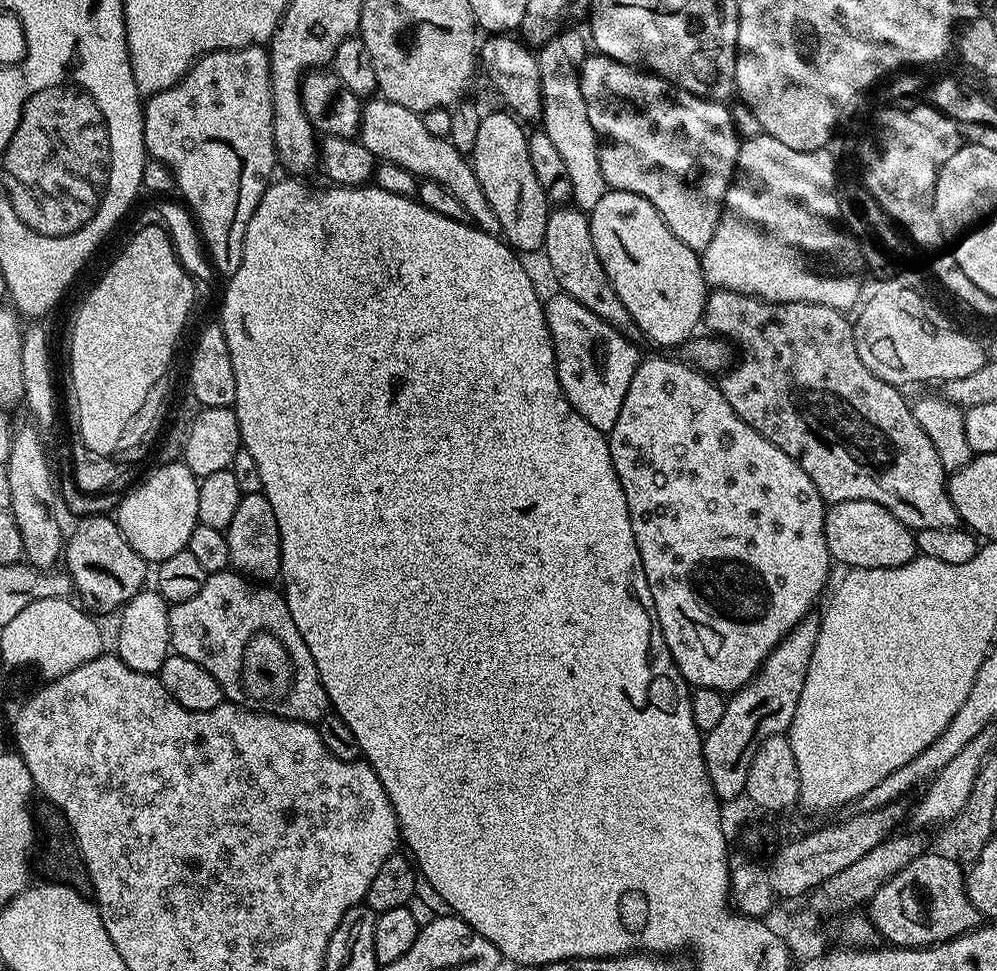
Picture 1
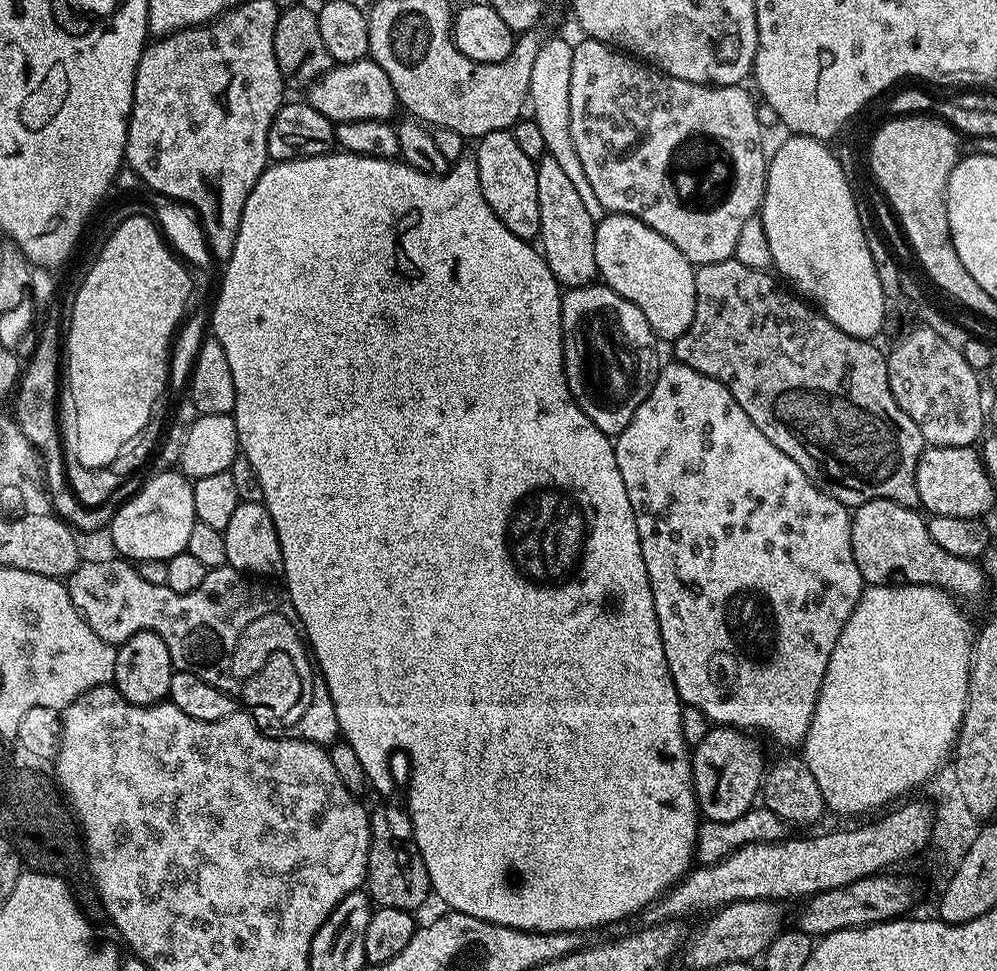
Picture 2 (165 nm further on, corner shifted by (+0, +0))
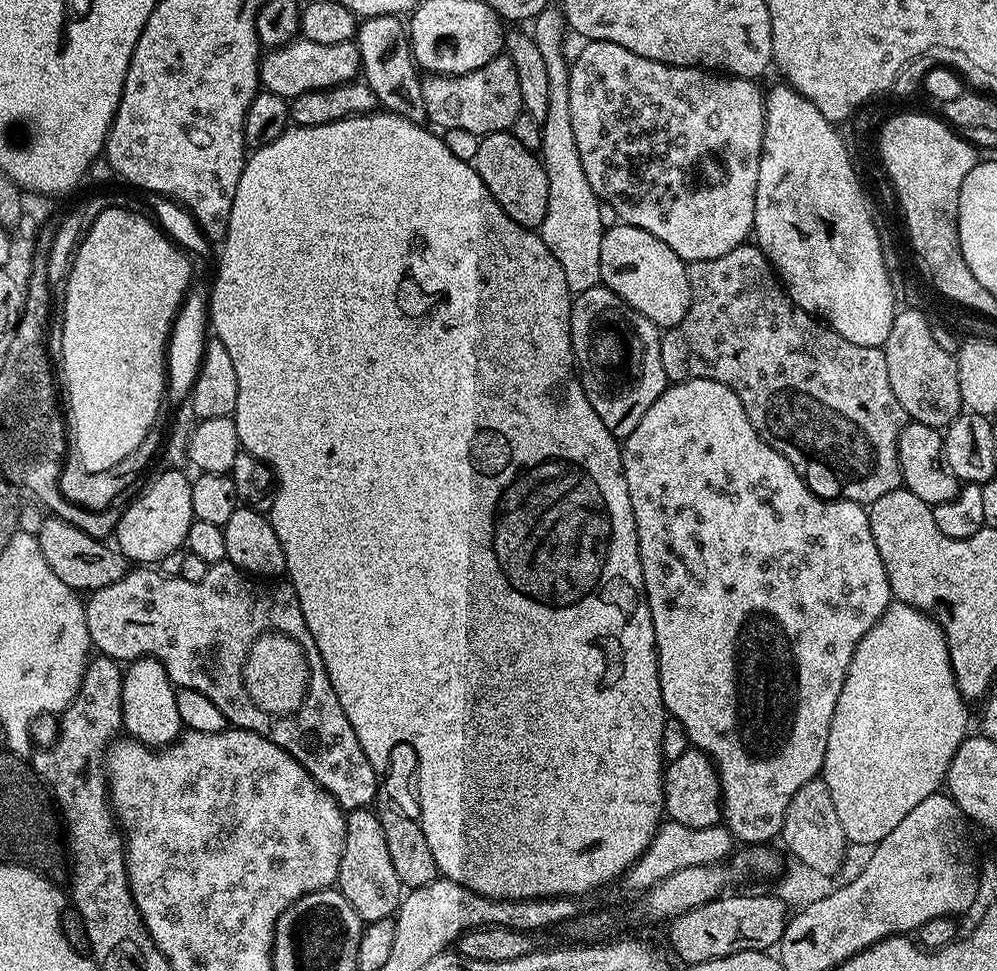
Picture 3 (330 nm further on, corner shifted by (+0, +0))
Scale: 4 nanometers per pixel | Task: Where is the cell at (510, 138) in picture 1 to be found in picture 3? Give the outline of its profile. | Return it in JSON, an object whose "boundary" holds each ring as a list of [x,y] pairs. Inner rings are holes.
{"boundary":[[[511,131],[492,132],[481,139],[474,161],[476,176],[482,178],[485,192],[492,195],[514,222],[523,228],[539,229],[548,213],[548,183],[541,157],[527,149]]]}

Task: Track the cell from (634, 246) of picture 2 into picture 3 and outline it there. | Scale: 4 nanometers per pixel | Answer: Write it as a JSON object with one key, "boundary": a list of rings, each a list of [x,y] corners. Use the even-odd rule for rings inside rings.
{"boundary":[[[626,223],[607,229],[602,238],[600,278],[603,287],[622,298],[661,330],[667,330],[686,318],[692,291],[685,261],[666,242],[641,228]]]}

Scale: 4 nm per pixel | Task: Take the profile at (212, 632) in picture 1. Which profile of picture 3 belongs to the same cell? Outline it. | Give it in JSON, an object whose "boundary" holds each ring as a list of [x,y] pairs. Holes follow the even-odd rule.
{"boundary":[[[229,562],[211,565],[202,582],[186,582],[181,576],[163,576],[159,570],[151,567],[136,566],[118,578],[118,582],[97,588],[87,597],[84,606],[86,626],[92,647],[99,655],[117,662],[140,660],[143,656],[160,660],[177,688],[189,688],[206,694],[206,698],[210,698],[210,702],[222,710],[231,727],[262,734],[262,738],[282,746],[282,750],[289,752],[340,803],[341,808],[367,808],[376,798],[378,773],[374,766],[370,766],[370,758],[362,754],[358,734],[354,734],[354,726],[350,726],[350,718],[346,718],[346,710],[342,710],[342,702],[338,702],[338,694],[334,694],[334,686],[330,686],[318,646],[314,646],[314,638],[310,638],[310,630],[302,618],[296,592],[291,583],[278,583],[282,582],[261,582]],[[267,636],[288,640],[296,648],[306,648],[300,652],[304,662],[304,688],[299,694],[298,704],[290,710],[278,712],[264,708],[252,696],[248,686],[246,670],[250,656],[259,640]]]}

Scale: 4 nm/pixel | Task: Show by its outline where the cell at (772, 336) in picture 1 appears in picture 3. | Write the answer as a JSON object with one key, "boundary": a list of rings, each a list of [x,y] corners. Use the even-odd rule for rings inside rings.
{"boundary":[[[755,243],[740,244],[734,250],[730,250],[730,254],[722,254],[718,258],[693,260],[687,265],[687,270],[692,297],[690,306],[686,310],[686,318],[682,318],[682,322],[667,329],[660,337],[662,370],[666,370],[669,381],[706,378],[714,382],[722,382],[728,388],[732,388],[734,394],[738,394],[754,430],[758,430],[761,438],[770,446],[774,446],[774,450],[778,450],[778,454],[782,454],[782,458],[786,458],[790,466],[796,468],[797,474],[804,479],[808,489],[823,500],[853,500],[856,504],[870,506],[875,500],[882,498],[882,494],[890,494],[894,489],[901,487],[898,438],[901,430],[904,429],[906,415],[890,388],[889,371],[886,368],[886,354],[883,347],[858,346],[850,342],[850,338],[842,338],[842,334],[829,328],[813,313],[797,306],[789,298],[783,283],[764,256],[764,252]]]}

